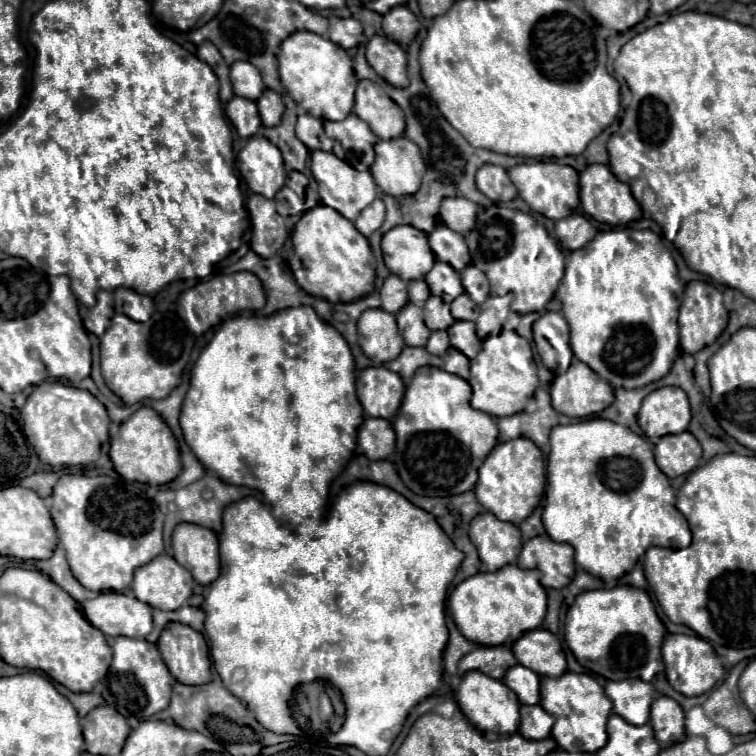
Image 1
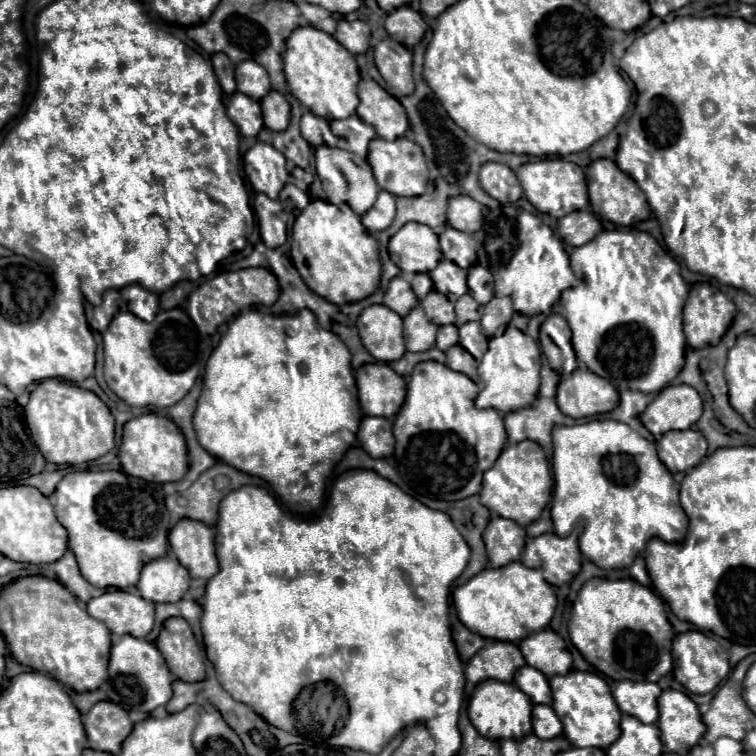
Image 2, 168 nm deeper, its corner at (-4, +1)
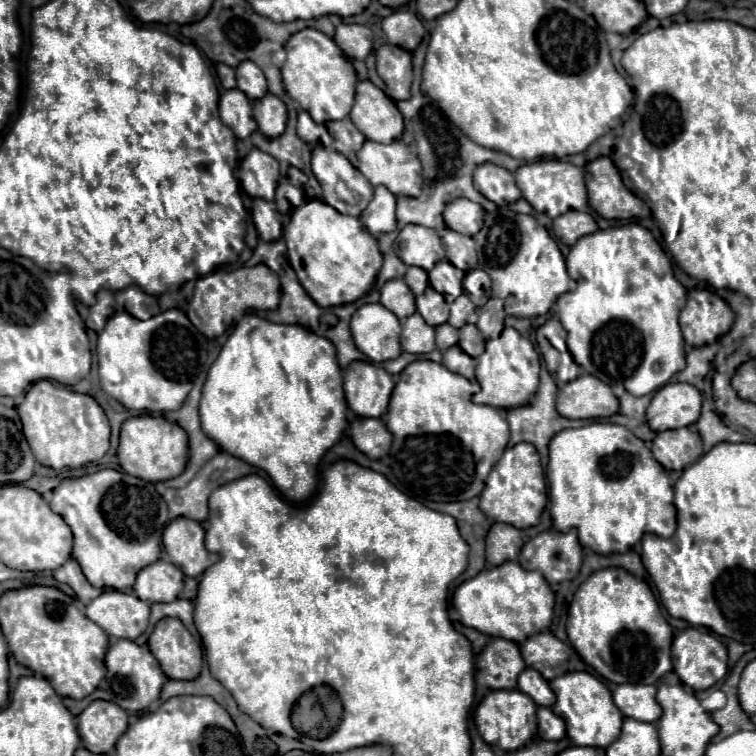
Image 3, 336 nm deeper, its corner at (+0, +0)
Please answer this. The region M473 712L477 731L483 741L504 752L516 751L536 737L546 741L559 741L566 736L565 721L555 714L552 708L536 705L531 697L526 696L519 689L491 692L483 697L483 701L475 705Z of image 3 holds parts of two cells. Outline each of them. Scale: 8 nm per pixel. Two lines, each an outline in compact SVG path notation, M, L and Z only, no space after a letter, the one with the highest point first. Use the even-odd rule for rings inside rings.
M519 689L497 690L483 697L483 701L474 707L474 721L477 731L483 741L493 748L500 748L504 752L516 751L520 747L524 747L527 742L537 737L537 719L536 710L538 705L533 702L531 697Z
M538 706L536 719L538 724L537 738L543 738L546 741L559 741L565 738L565 721L555 714L552 708Z

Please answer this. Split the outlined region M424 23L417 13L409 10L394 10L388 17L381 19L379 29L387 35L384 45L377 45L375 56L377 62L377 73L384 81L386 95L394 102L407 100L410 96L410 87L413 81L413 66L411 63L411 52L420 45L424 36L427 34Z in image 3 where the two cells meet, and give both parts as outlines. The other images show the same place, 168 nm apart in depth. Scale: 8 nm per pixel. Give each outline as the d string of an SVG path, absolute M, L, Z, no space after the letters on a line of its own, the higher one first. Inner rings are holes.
M403 8L394 10L388 17L381 19L379 29L383 29L383 33L387 35L384 39L389 44L412 52L427 34L423 24L417 13Z
M387 41L383 43L381 47L375 47L375 56L377 73L385 83L386 95L394 102L407 100L413 81L411 52Z

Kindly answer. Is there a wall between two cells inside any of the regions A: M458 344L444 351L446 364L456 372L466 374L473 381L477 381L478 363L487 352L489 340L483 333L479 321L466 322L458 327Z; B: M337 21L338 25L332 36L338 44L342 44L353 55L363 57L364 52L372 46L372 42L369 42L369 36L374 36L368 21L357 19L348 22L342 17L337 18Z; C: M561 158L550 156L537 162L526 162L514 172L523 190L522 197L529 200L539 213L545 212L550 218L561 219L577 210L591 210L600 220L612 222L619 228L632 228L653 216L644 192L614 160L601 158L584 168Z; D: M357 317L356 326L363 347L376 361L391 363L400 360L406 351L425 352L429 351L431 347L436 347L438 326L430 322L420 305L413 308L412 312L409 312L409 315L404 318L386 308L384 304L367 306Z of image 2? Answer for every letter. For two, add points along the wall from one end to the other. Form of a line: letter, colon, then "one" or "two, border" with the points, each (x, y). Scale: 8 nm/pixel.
A: two, border (458, 344), (469, 353), (479, 361)
B: one
C: two, border (585, 168), (587, 189), (590, 209)
D: two, border (402, 318), (402, 335), (406, 350)

